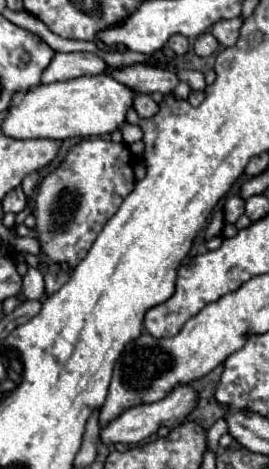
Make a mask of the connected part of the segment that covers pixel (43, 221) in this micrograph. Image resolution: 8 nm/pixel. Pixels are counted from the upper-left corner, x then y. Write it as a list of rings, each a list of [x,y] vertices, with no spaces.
[[[83,139],[75,143],[61,165],[51,171],[35,195],[33,215],[37,219],[33,237],[39,241],[45,265],[69,265],[69,273],[87,255],[103,225],[115,215],[123,199],[135,187],[131,151],[125,143],[105,139]]]

